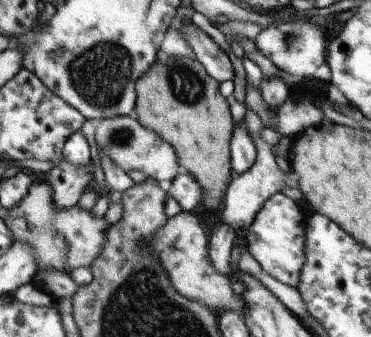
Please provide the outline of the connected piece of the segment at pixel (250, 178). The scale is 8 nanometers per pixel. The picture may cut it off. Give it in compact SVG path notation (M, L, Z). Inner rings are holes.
M247 110L247 114L243 119L245 120L245 124L247 124L247 128L249 128L249 132L251 132L251 138L253 138L255 144L257 144L258 157L255 164L253 164L249 170L245 171L242 175L234 177L224 196L222 206L225 206L225 208L223 208L216 217L218 217L218 220L223 220L225 224L229 224L231 228L235 228L238 234L246 235L249 228L253 226L253 222L255 222L259 210L263 208L263 204L265 204L269 198L275 196L275 193L280 193L280 191L284 189L283 186L295 186L295 178L289 178L289 176L285 174L285 171L280 170L277 164L275 164L273 145L269 144L269 142L261 136L263 128L266 127L265 124L263 124L263 120L261 120L261 116L259 116L255 110Z

